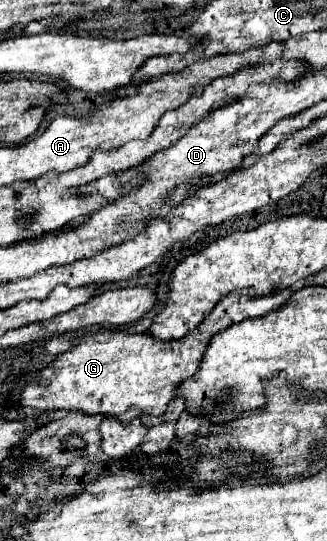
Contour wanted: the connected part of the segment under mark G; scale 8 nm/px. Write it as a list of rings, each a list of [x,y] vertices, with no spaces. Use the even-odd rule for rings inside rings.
[[[290,288],[262,298],[228,294],[198,324],[194,332],[170,342],[162,342],[146,334],[126,334],[124,330],[98,330],[94,334],[86,334],[68,352],[58,354],[50,366],[36,372],[36,378],[30,380],[22,390],[20,406],[38,408],[42,412],[68,410],[112,416],[122,424],[140,414],[164,414],[166,404],[176,398],[178,382],[190,378],[198,370],[198,362],[202,360],[206,342],[212,338],[212,334],[246,318],[268,314],[270,310],[282,306],[290,294]]]

